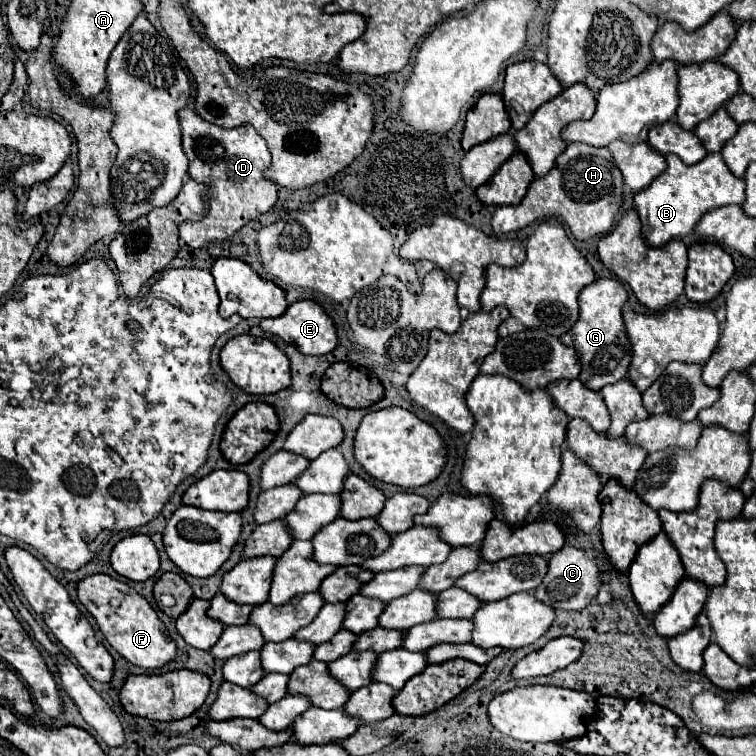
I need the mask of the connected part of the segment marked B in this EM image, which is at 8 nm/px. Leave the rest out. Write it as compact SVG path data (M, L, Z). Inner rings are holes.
M709 153L703 161L699 161L693 167L685 167L679 161L679 157L665 157L665 161L667 161L667 169L653 181L653 185L649 185L647 189L643 189L635 195L635 211L639 213L639 219L643 225L641 233L649 247L661 247L661 245L669 243L671 239L683 239L687 233L693 231L697 221L707 211L725 207L725 205L741 205L745 201L745 181L737 179L737 177L733 177L733 173L729 173L721 153Z

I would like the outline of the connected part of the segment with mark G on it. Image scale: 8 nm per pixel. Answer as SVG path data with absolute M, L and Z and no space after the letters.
M597 279L579 293L579 319L577 323L559 337L567 347L573 347L581 361L579 381L591 389L601 391L605 385L613 385L627 377L631 361L631 343L623 329L621 307L627 301L627 289L619 279Z

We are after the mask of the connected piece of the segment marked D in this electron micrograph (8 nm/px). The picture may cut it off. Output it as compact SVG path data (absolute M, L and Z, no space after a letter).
M189 107L179 111L179 121L183 129L183 151L189 159L191 177L199 183L211 183L207 217L179 225L179 235L185 245L197 249L209 241L231 237L247 221L273 209L277 203L279 185L265 177L265 171L271 167L271 155L265 139L259 137L251 125L223 129L207 123Z

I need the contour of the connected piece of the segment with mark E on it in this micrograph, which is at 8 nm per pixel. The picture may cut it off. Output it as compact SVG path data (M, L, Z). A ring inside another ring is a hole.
M295 301L277 319L261 319L259 327L267 333L273 333L273 335L281 337L285 343L295 345L297 351L303 353L303 355L325 355L325 353L333 351L335 345L337 345L337 335L335 335L333 321L321 309L321 305L317 305L315 301Z

